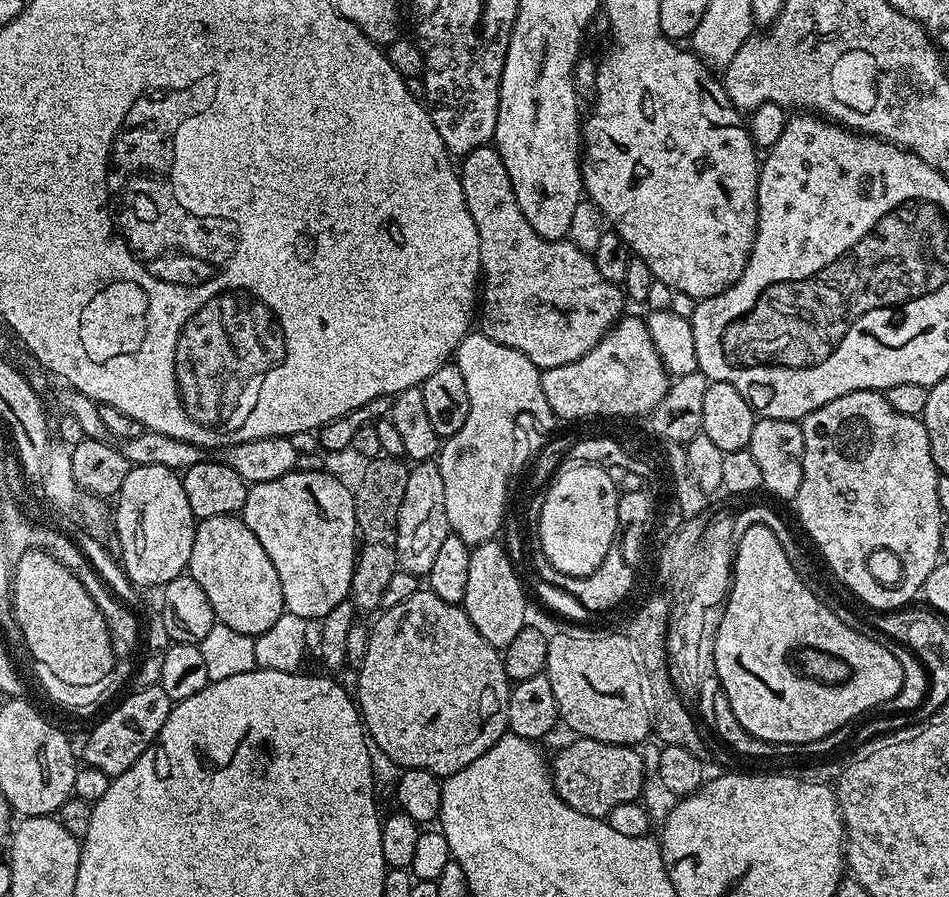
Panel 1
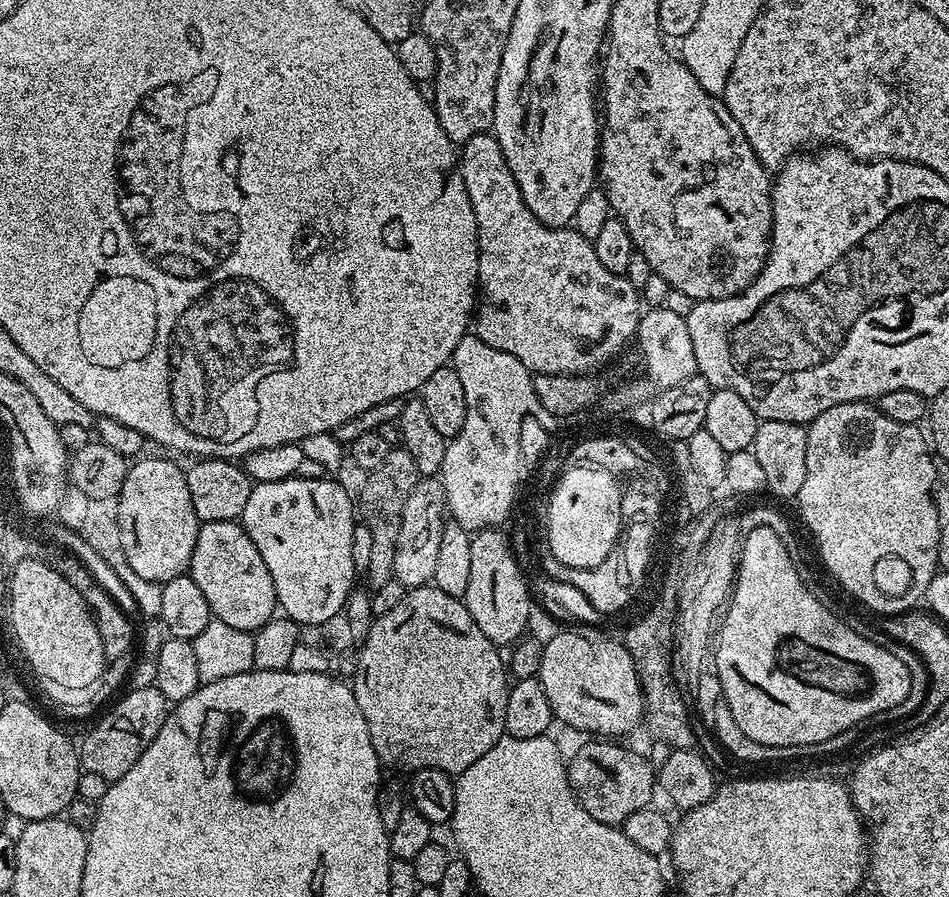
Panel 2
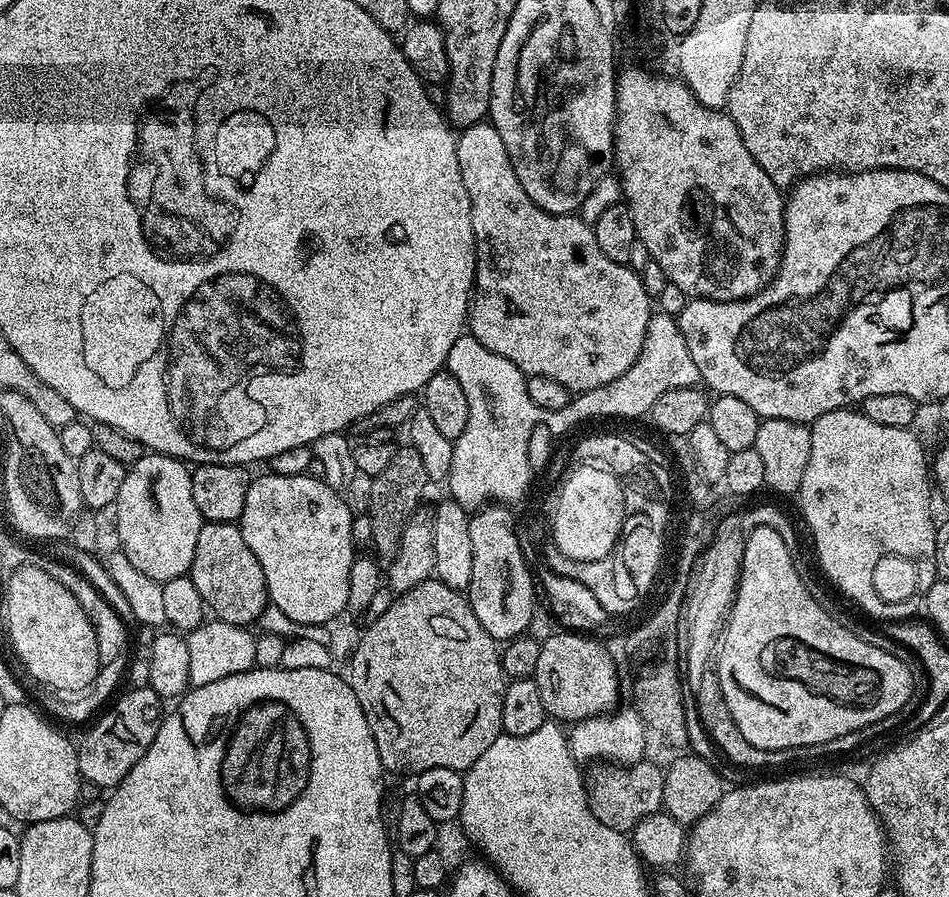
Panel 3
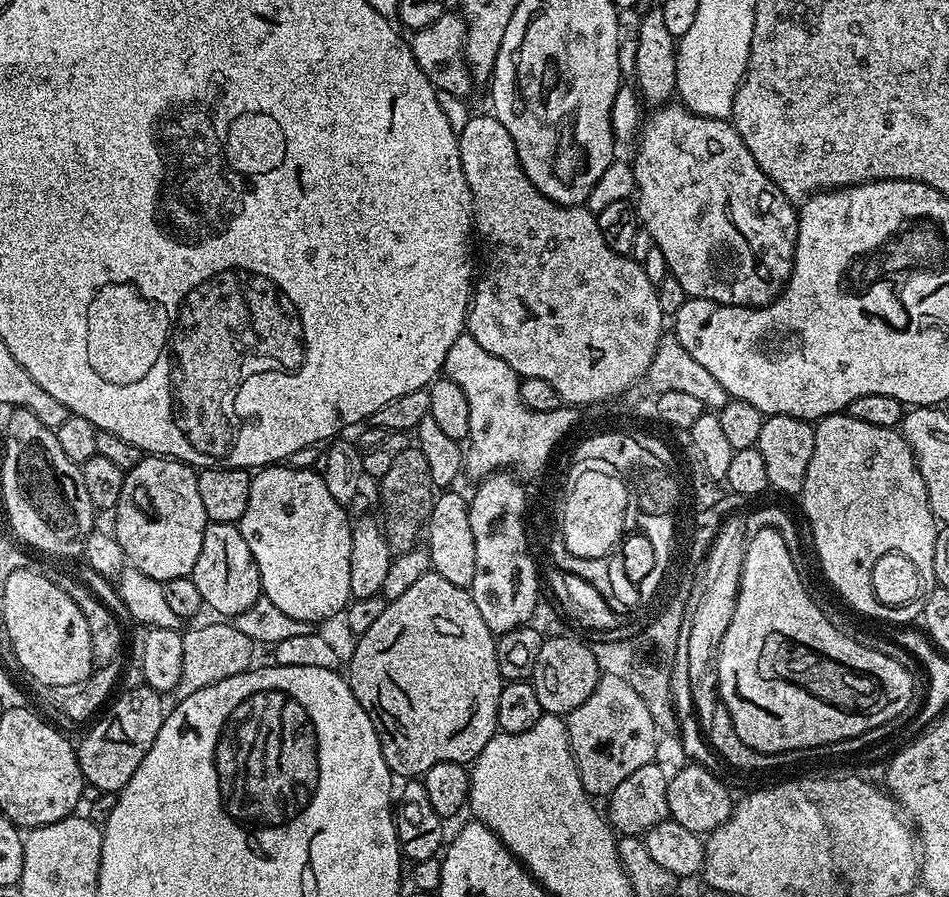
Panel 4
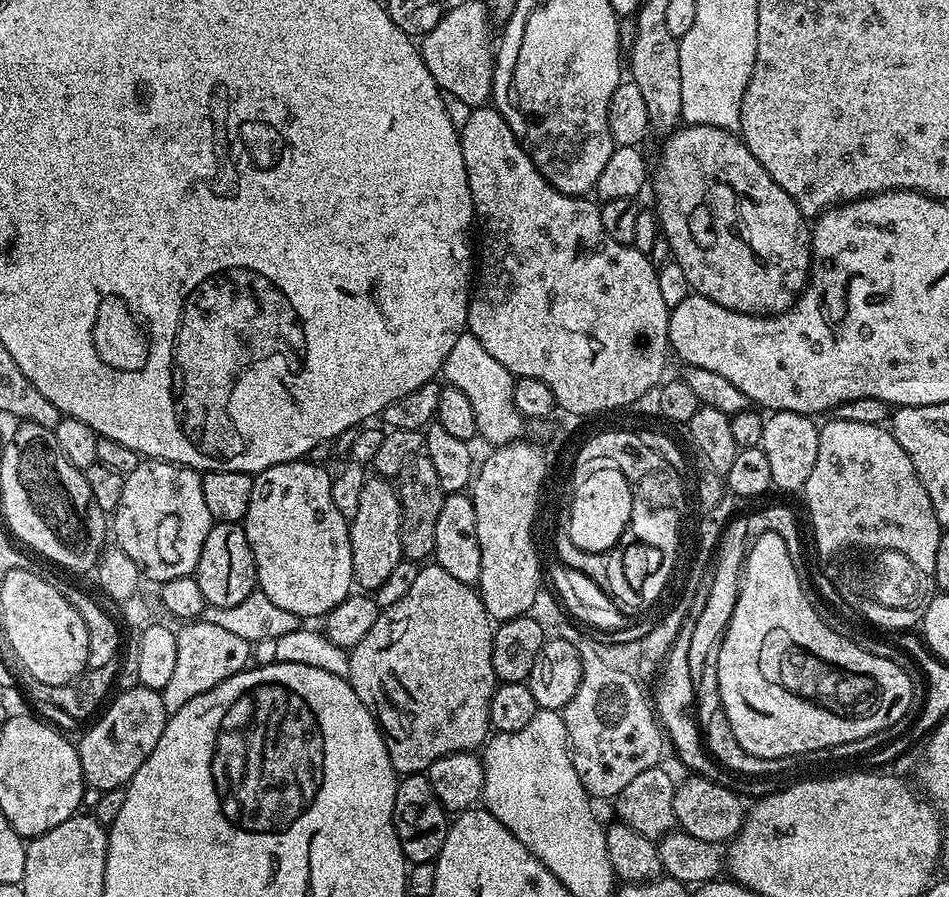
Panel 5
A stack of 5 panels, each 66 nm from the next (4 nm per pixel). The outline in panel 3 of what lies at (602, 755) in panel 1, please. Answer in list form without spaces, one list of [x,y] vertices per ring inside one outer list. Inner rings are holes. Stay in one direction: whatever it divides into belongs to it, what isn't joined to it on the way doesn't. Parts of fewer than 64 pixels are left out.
[[[639,762],[627,766],[596,766],[592,773],[587,773],[586,787],[588,805],[602,822],[602,826],[610,826],[610,830],[628,834],[638,826],[638,822],[647,815],[661,811],[664,807],[664,768],[661,765]]]

